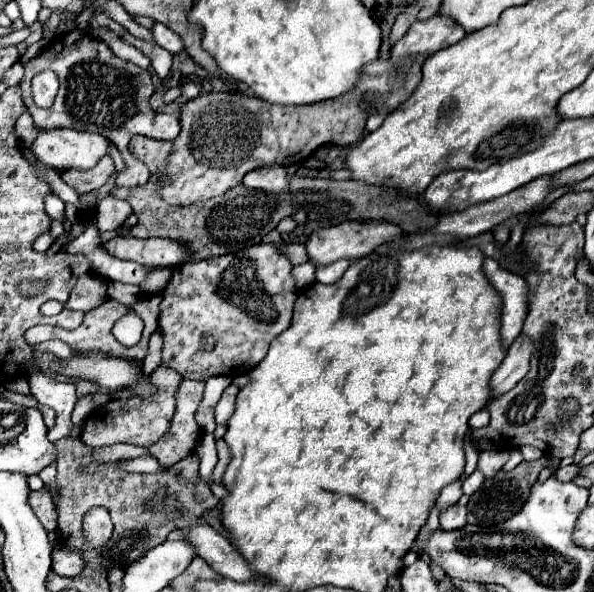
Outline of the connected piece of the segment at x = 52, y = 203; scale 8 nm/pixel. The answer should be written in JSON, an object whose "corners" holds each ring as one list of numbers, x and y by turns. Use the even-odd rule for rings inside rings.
{"corners":[[49,195,45,201,45,207,47,207,47,215,51,219,57,219,61,223,65,221,65,203,57,195]]}

